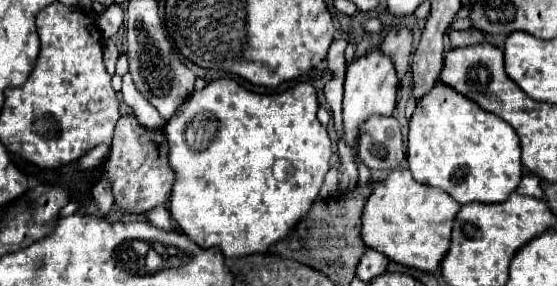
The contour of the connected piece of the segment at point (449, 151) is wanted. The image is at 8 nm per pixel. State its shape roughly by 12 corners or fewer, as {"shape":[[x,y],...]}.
{"shape":[[437,83],[409,121],[413,179],[501,203],[523,177],[507,121]]}

